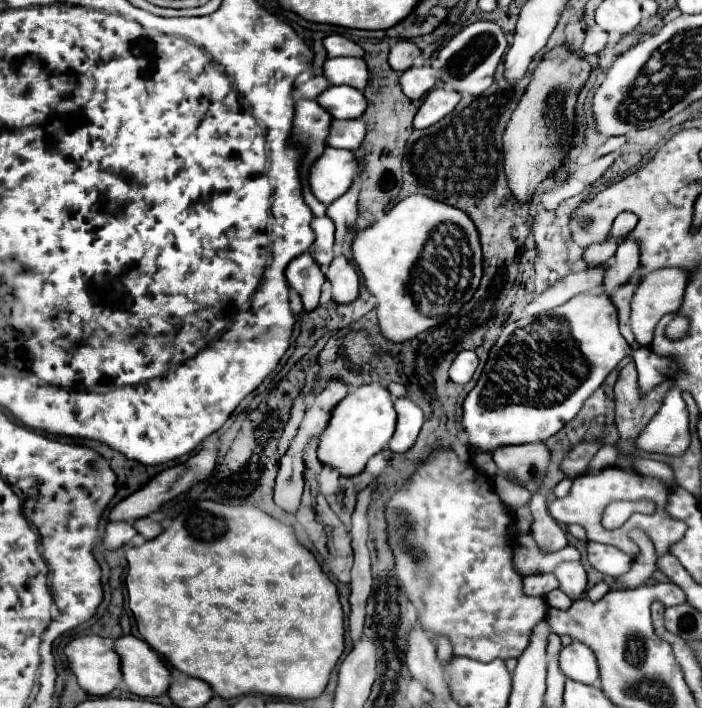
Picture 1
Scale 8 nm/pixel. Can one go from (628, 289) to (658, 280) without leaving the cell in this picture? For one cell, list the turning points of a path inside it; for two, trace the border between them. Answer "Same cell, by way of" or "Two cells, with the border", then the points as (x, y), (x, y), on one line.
Two cells, with the border (636, 342), (630, 326), (630, 304), (638, 287), (638, 282), (640, 282), (641, 275)

